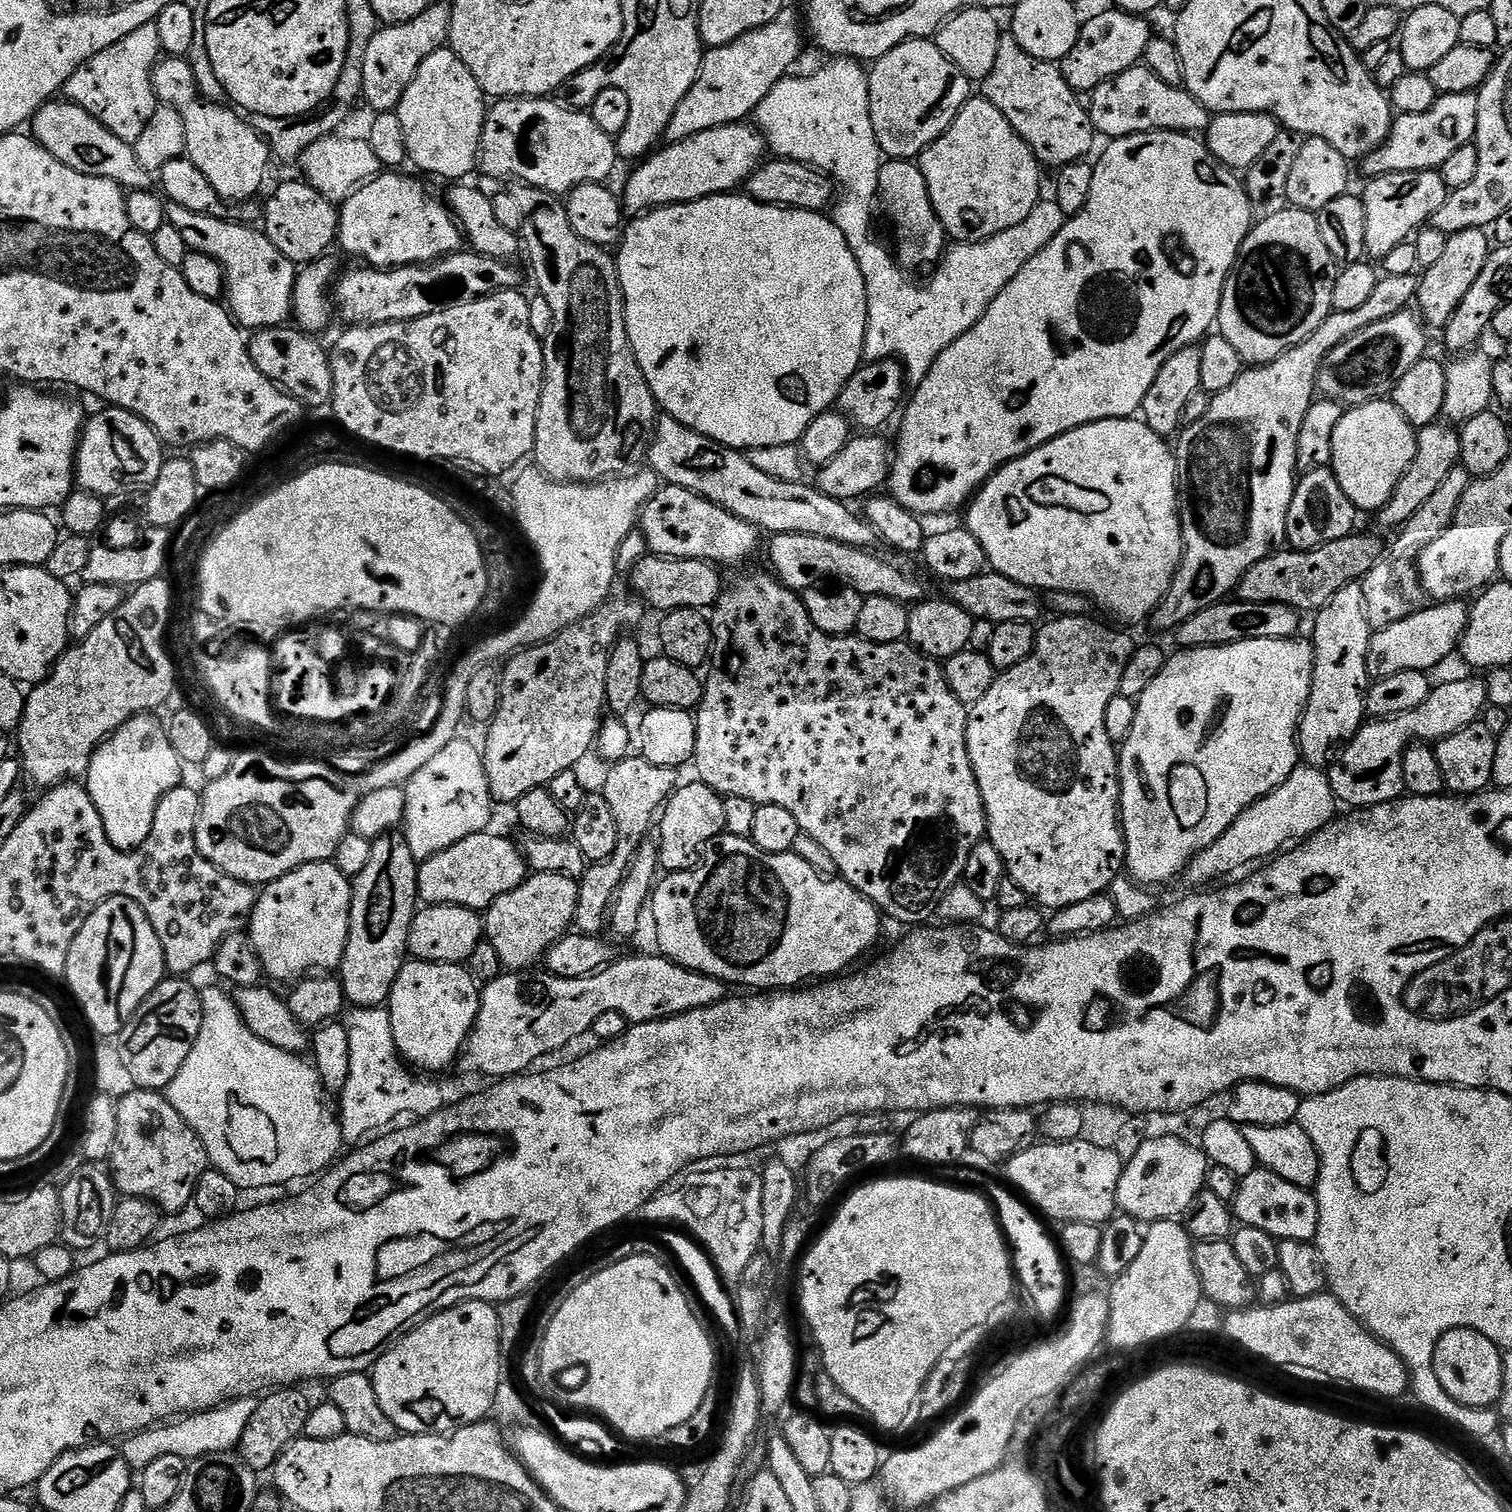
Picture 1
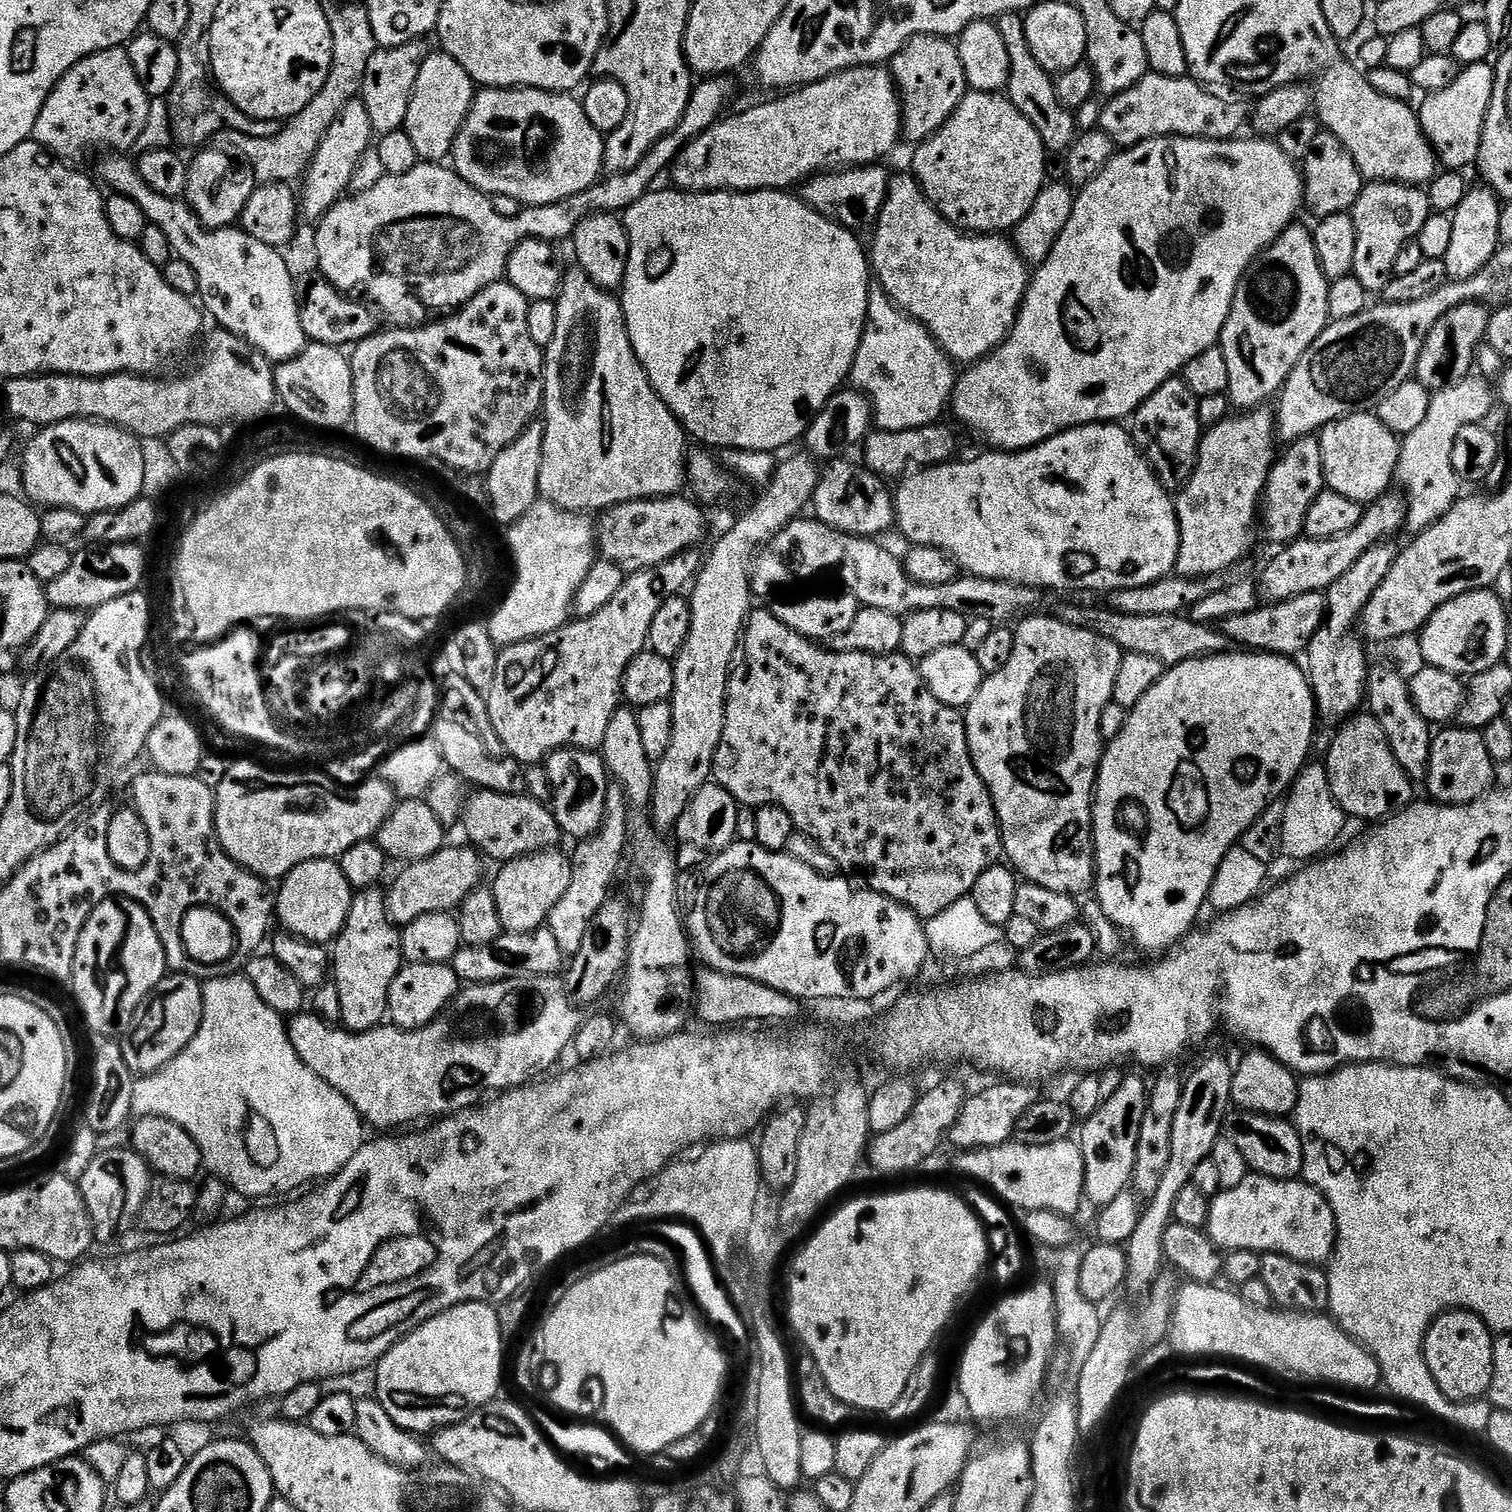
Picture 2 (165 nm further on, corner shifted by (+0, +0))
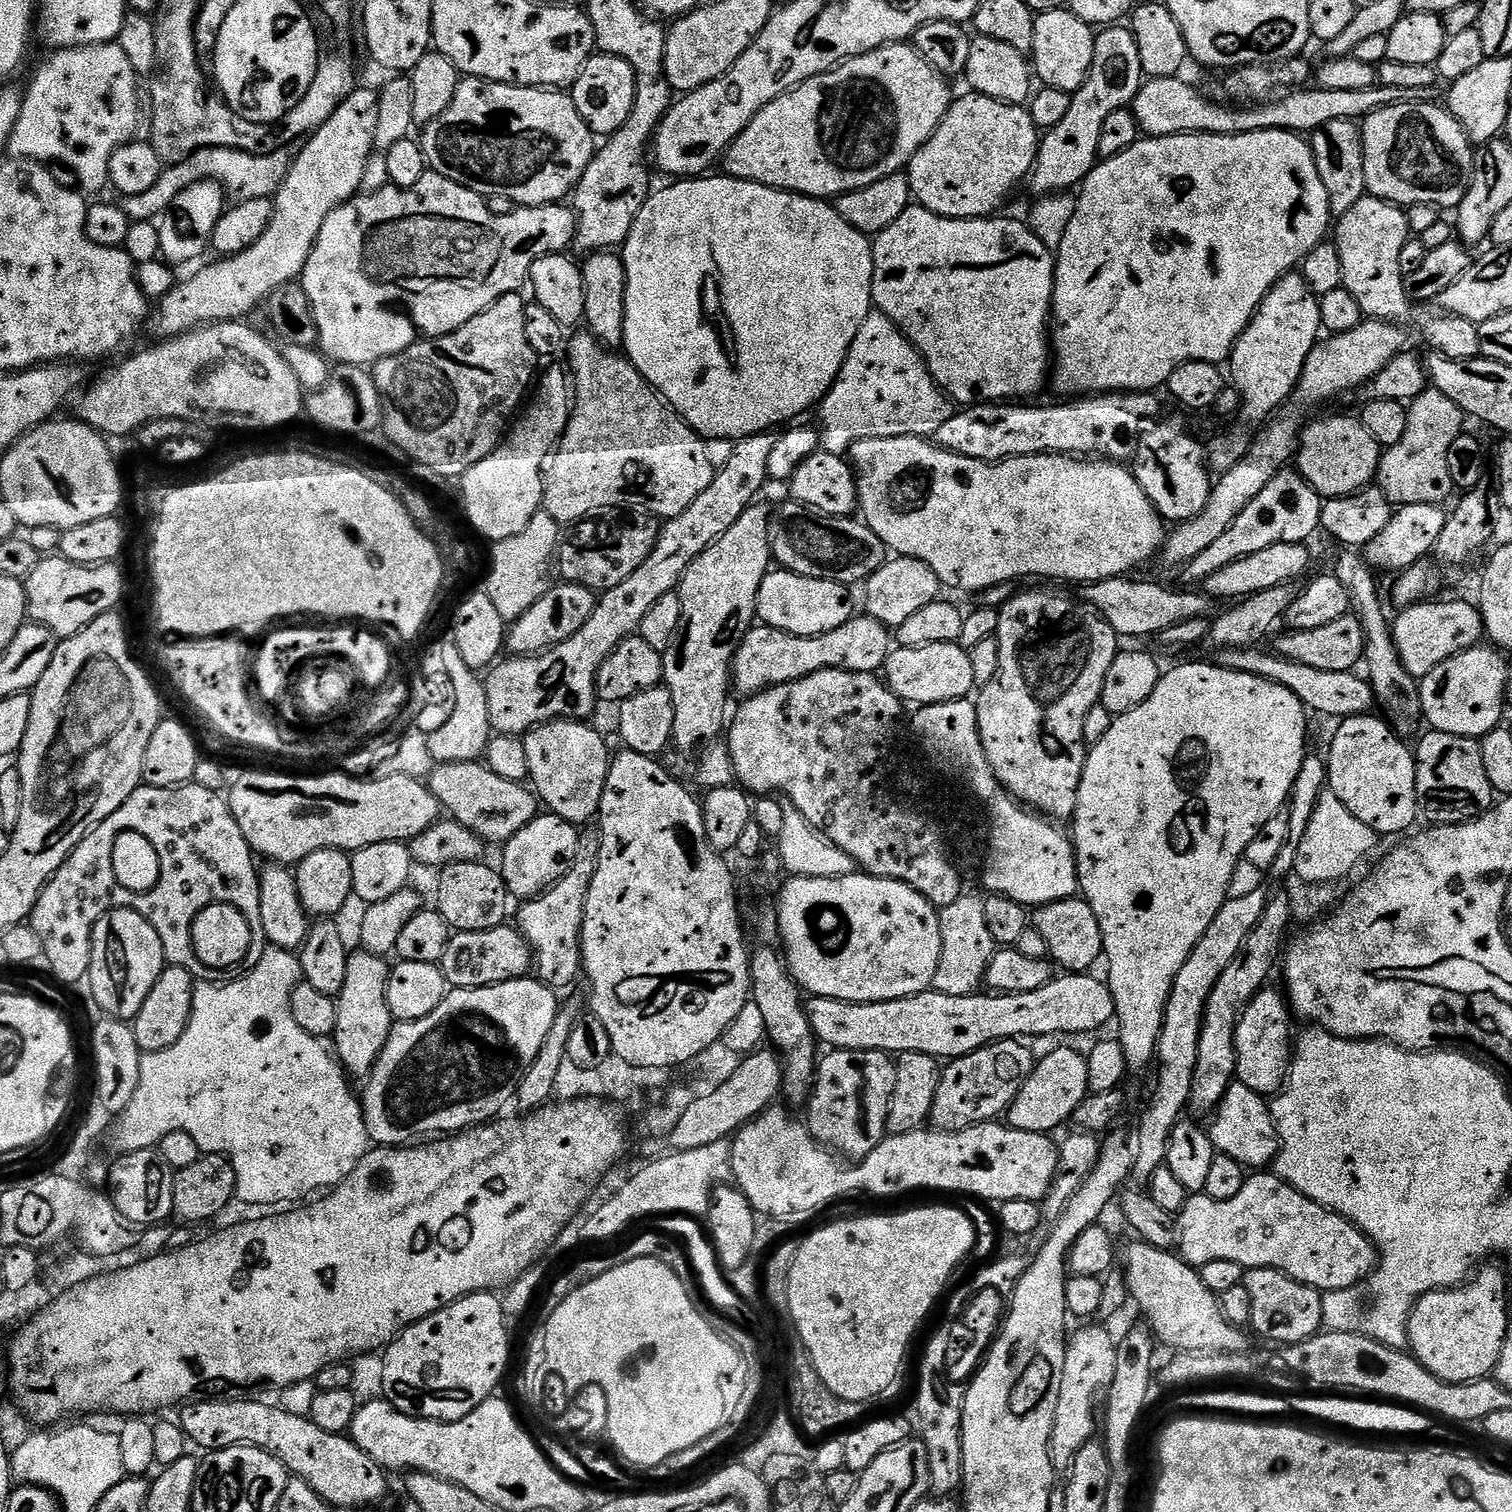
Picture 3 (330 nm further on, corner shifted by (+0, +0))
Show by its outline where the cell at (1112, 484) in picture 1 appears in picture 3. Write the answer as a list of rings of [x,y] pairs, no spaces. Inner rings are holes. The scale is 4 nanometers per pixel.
[[[922,436],[902,438],[862,438],[853,444],[850,463],[856,478],[856,502],[863,523],[868,525],[878,538],[882,538],[885,549],[896,556],[909,556],[926,562],[934,574],[938,574],[945,589],[957,588],[960,592],[979,594],[999,584],[1017,582],[1023,576],[1049,576],[1052,580],[1073,580],[1083,586],[1094,580],[1105,580],[1115,576],[1128,576],[1135,568],[1152,559],[1163,549],[1166,539],[1166,524],[1160,519],[1156,508],[1146,498],[1142,486],[1123,463],[1099,458],[1077,458],[1074,456],[1052,456],[1049,452],[1041,456],[1015,456],[1009,460],[989,462],[978,458],[966,458],[962,454],[948,452],[936,447],[931,439]]]

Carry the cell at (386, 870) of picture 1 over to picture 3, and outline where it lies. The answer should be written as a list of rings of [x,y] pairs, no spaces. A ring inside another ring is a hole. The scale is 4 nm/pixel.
[[[356,950],[348,957],[346,982],[342,986],[336,1002],[336,1040],[335,1055],[349,1077],[367,1077],[376,1064],[376,1059],[392,1033],[394,1017],[386,1002],[389,961],[383,956],[374,956],[370,952]]]

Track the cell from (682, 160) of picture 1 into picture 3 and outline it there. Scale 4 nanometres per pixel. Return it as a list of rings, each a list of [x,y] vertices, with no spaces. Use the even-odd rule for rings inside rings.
[[[908,42],[883,44],[880,48],[870,50],[861,56],[850,56],[843,64],[836,65],[832,71],[810,78],[805,84],[799,84],[797,88],[792,89],[785,96],[780,96],[765,106],[752,119],[750,126],[746,126],[746,130],[742,130],[742,134],[738,134],[738,138],[734,138],[732,145],[724,151],[722,157],[723,175],[733,176],[739,180],[753,180],[755,184],[780,188],[783,192],[797,192],[800,196],[817,198],[835,198],[847,192],[862,190],[866,186],[874,186],[874,182],[878,182],[890,174],[904,172],[908,163],[914,158],[914,154],[918,154],[918,150],[931,138],[934,130],[938,130],[942,118],[948,113],[948,108],[954,99],[954,93],[948,89],[947,83],[949,84],[949,81],[944,73],[939,72],[916,47]]]

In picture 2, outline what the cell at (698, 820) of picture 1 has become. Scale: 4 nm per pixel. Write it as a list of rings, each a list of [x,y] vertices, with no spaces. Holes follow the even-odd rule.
[[[709,782],[701,786],[698,794],[690,798],[690,806],[682,810],[682,818],[678,818],[674,835],[676,844],[676,867],[703,869],[709,860],[713,860],[720,852],[725,852],[736,840],[738,830],[738,810],[741,805],[722,787],[721,784]]]

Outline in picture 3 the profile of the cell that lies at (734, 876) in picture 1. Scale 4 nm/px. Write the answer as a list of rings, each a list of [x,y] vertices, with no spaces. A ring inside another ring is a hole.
[[[788,876],[779,885],[778,919],[788,972],[809,997],[825,996],[851,1004],[904,1000],[932,988],[942,954],[940,913],[918,890],[881,876]]]

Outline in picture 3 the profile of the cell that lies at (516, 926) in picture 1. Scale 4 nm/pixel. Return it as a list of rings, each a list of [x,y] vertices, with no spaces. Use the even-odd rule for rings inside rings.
[[[538,814],[529,824],[522,826],[514,838],[502,845],[504,857],[498,863],[498,871],[504,877],[509,897],[523,902],[532,900],[563,878],[574,862],[578,850],[581,829],[575,824],[551,814]]]

